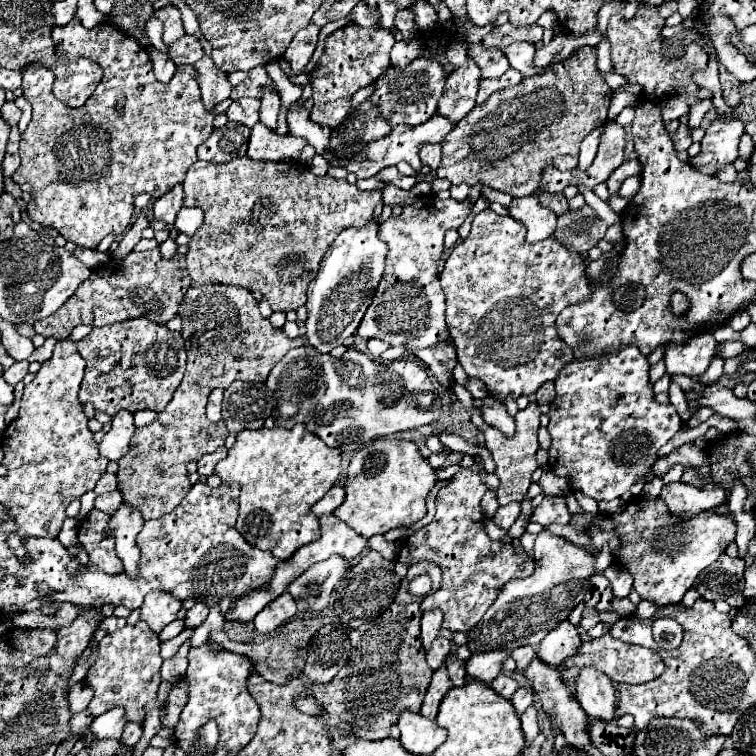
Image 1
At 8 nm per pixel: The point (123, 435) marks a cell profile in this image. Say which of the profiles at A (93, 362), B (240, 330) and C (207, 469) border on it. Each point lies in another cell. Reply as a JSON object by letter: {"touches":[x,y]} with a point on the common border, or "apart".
{"A":{"touches":[123,409]},"B":{"touches":[129,445]},"C":"apart"}

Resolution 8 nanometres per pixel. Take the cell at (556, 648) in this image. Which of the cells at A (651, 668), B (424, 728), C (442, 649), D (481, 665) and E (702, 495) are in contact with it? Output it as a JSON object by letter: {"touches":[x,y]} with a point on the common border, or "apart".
{"A":{"touches":[571,654]},"B":"apart","C":"apart","D":"apart","E":"apart"}

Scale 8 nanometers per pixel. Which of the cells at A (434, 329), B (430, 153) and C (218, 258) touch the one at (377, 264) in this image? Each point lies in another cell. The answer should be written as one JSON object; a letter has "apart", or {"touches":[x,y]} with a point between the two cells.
{"A":{"touches":[382,274]},"B":"apart","C":{"touches":[326,251]}}

